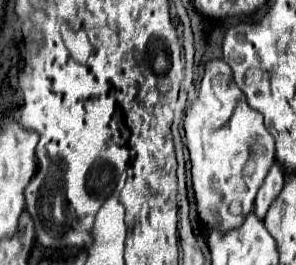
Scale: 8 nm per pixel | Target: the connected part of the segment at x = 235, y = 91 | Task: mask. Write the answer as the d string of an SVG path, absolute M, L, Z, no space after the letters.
M206 63L198 97L186 109L184 131L192 161L192 185L200 219L218 231L238 227L252 211L254 195L274 161L274 139L270 139L270 133L262 123L262 115L250 111L226 63Z

